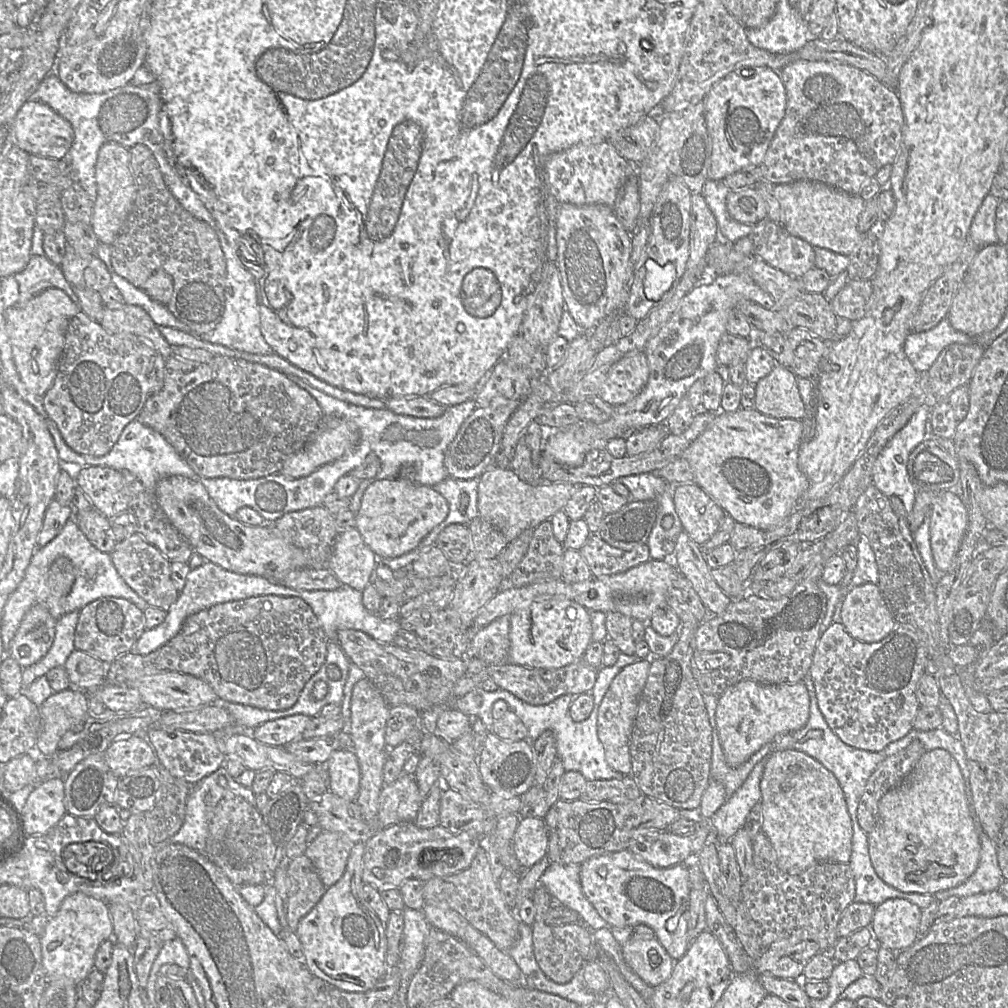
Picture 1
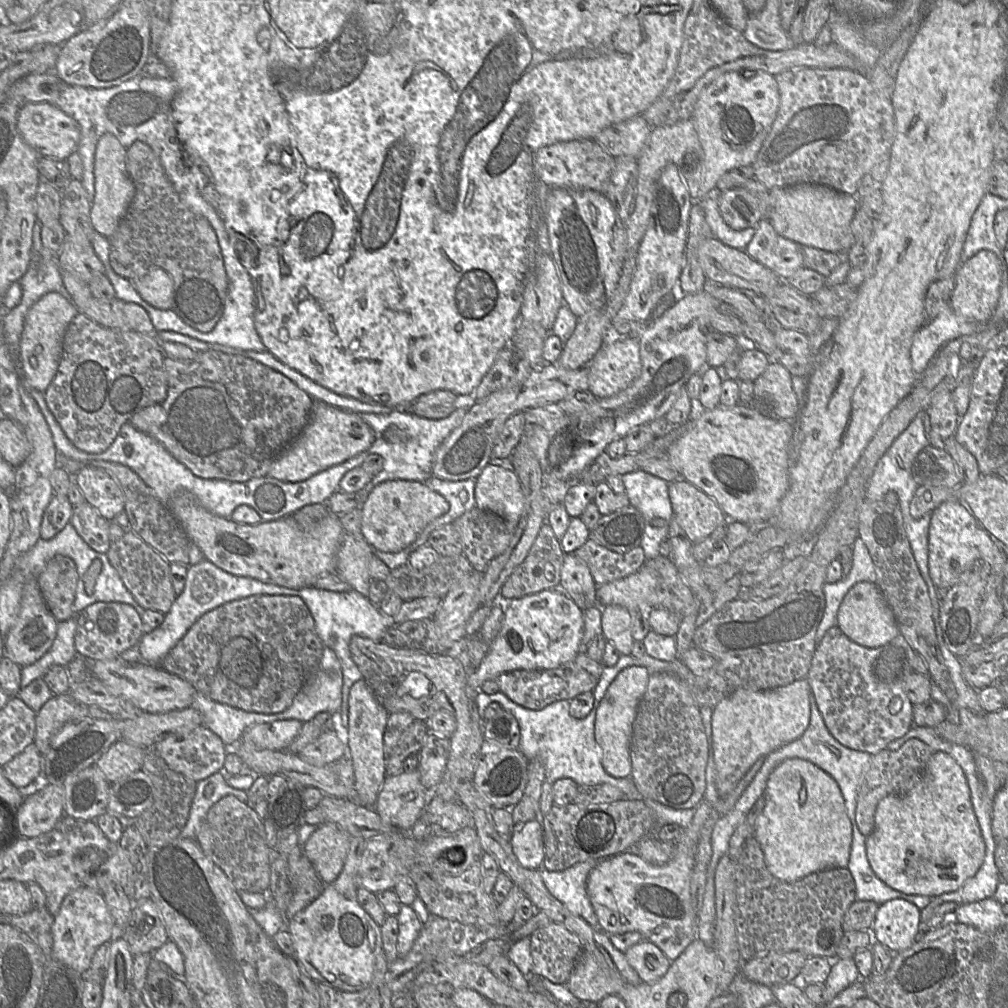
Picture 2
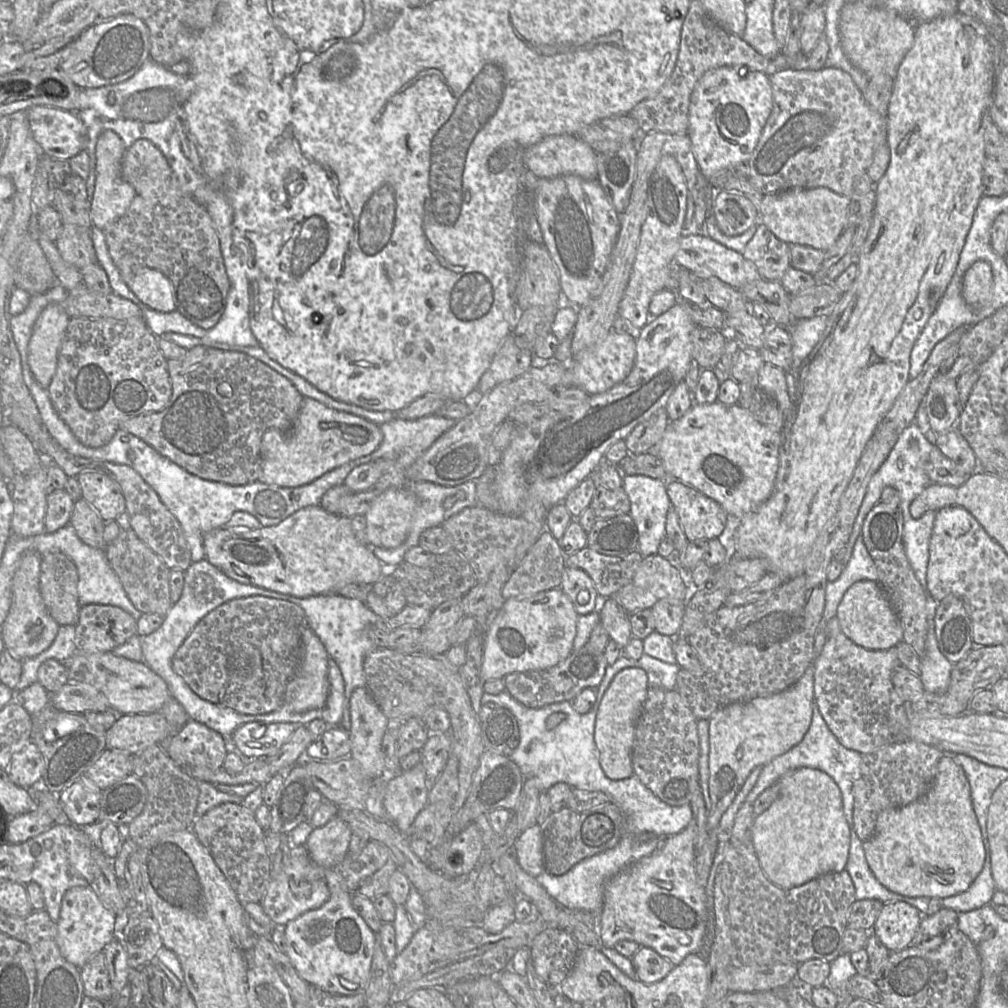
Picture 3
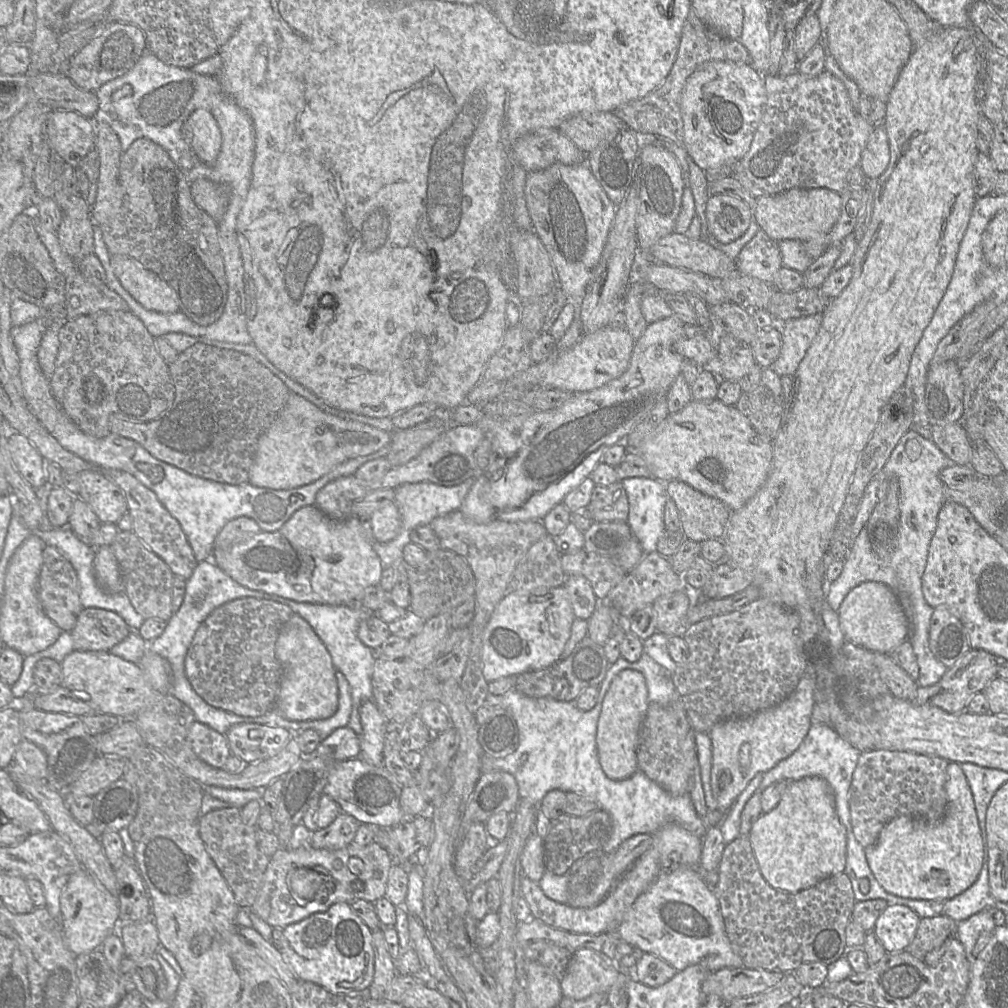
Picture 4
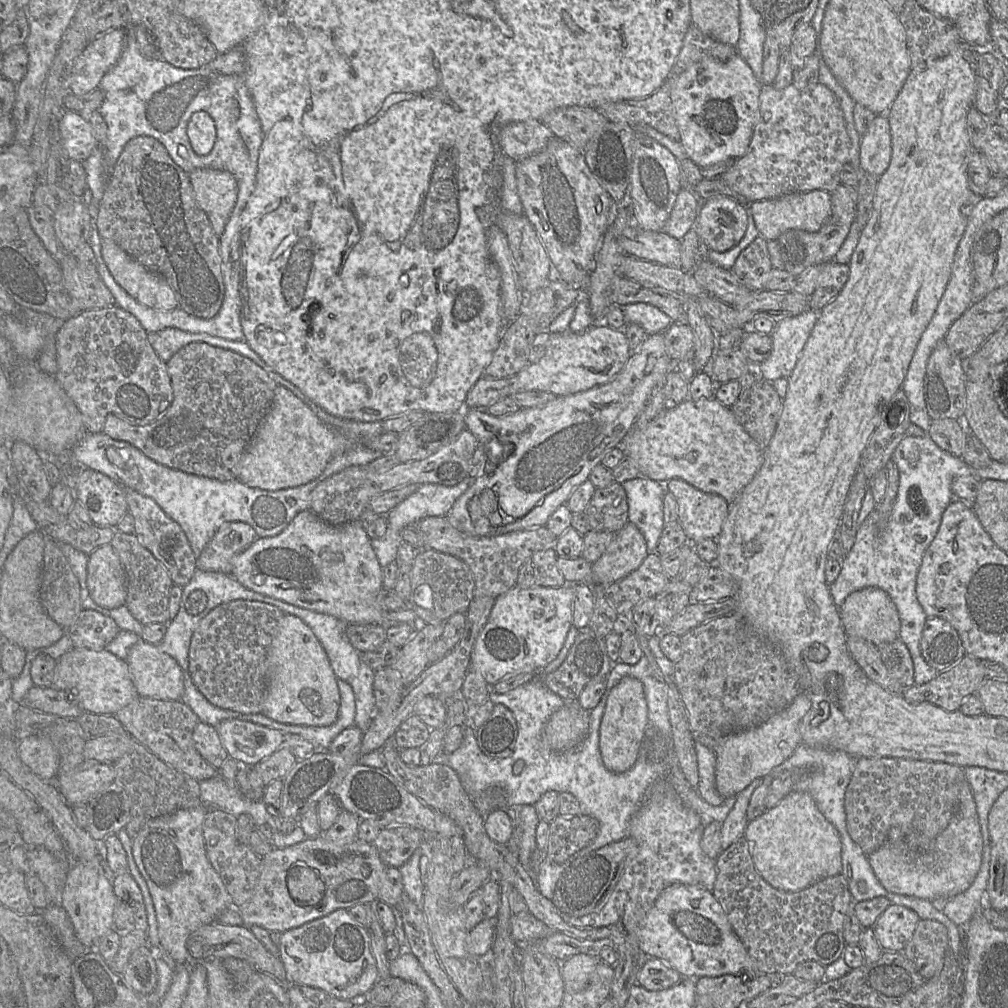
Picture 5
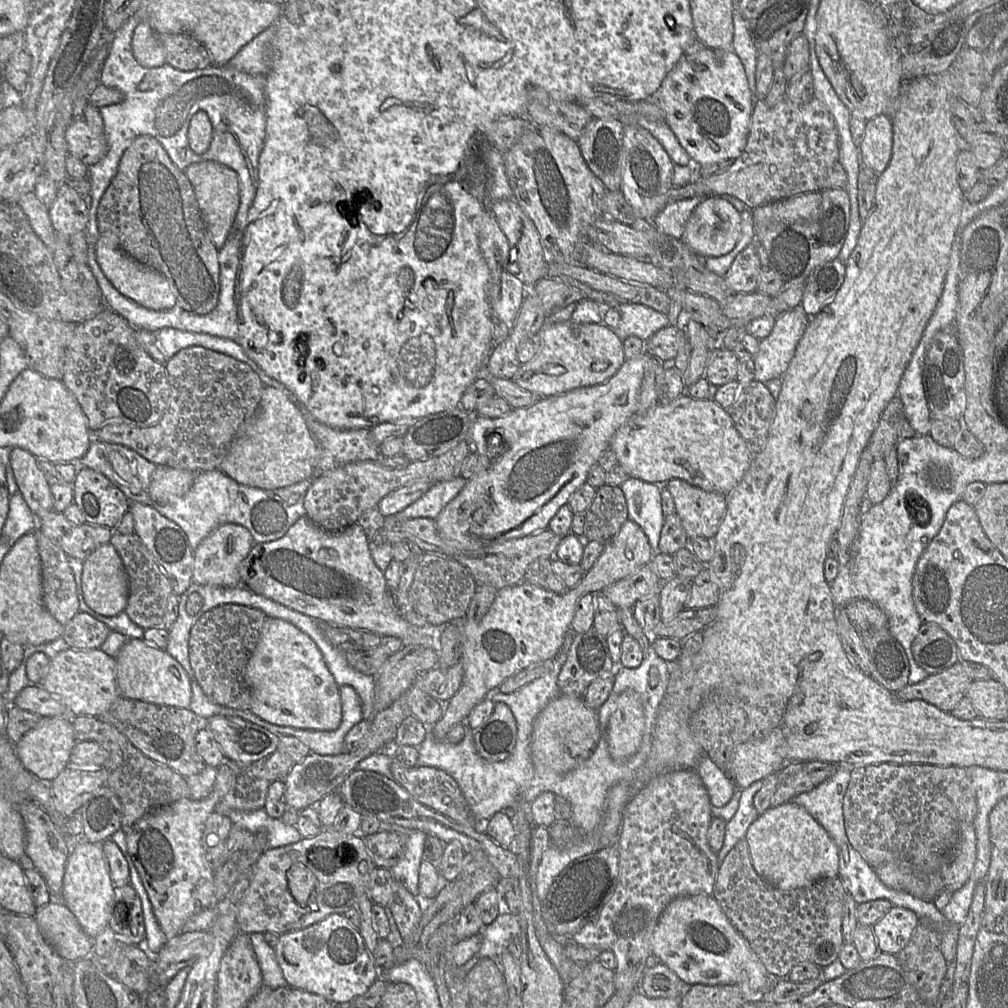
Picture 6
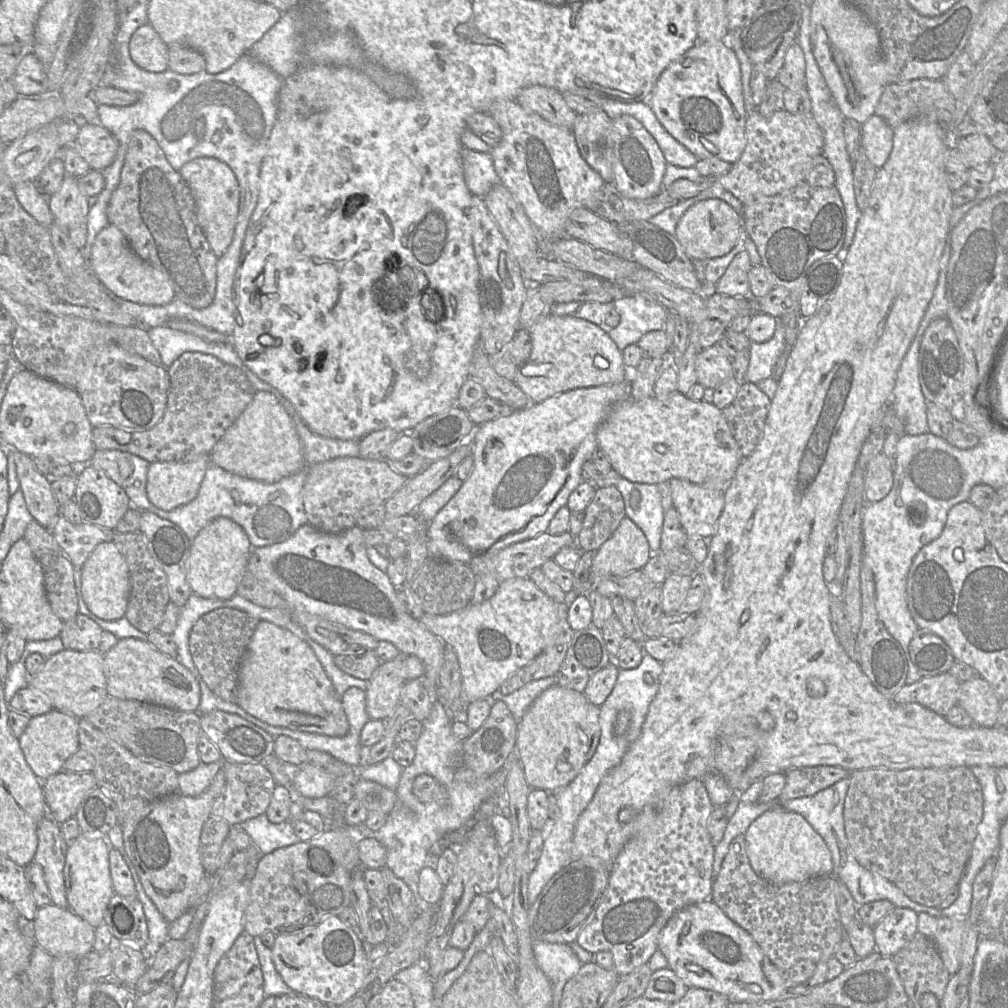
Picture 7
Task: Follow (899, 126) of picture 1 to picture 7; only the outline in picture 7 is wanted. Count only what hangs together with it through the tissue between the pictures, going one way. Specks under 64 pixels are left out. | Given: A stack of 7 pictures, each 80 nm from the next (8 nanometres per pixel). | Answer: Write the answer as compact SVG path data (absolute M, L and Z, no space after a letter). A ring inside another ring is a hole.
M781 107L770 117L765 117L755 108L747 116L745 133L745 149L727 174L703 178L701 182L679 179L662 189L675 200L683 201L698 195L713 183L719 183L745 204L756 194L776 196L805 181L812 160L822 155L823 132L811 113L793 114Z

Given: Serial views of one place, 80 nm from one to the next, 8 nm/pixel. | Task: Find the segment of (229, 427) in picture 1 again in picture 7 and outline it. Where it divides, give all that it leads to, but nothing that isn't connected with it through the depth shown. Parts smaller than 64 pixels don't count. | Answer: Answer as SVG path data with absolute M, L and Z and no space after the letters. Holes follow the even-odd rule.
M201 352L183 353L167 368L167 373L169 375L167 405L160 422L142 432L112 426L93 427L92 438L96 449L128 452L149 463L188 462L199 455L210 455L217 441L241 415L257 392L241 369L226 364L213 355Z

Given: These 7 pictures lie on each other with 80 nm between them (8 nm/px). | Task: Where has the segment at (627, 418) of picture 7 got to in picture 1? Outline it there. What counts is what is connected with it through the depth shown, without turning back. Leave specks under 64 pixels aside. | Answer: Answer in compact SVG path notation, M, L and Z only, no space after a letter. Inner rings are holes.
M740 407L733 412L718 411L706 429L682 453L689 463L694 482L703 488L735 522L762 530L784 522L800 503L808 480L798 466L799 447L804 438L804 421L775 418L755 408Z

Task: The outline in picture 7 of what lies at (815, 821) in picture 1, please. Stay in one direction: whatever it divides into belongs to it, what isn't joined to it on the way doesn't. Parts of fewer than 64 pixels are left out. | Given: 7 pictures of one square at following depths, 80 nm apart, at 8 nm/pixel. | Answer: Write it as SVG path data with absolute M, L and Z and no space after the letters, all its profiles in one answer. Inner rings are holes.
M775 807L755 819L744 840L752 869L773 884L804 882L833 874L832 856L823 838L804 817L783 807Z

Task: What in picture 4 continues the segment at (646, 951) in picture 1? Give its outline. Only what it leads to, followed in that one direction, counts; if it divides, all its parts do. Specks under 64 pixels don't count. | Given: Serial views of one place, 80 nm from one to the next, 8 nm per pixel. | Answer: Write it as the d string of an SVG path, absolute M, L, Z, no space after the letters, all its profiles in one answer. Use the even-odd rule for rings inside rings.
M642 953L633 968L632 978L646 986L657 987L671 980L676 973L677 970L661 958Z

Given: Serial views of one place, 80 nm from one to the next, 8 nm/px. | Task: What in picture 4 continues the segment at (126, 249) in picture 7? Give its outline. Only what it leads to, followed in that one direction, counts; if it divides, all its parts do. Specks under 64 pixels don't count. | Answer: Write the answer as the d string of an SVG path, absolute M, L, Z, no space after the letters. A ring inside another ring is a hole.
M112 255L111 266L125 290L146 309L160 313L179 311L178 298L171 286L139 261Z

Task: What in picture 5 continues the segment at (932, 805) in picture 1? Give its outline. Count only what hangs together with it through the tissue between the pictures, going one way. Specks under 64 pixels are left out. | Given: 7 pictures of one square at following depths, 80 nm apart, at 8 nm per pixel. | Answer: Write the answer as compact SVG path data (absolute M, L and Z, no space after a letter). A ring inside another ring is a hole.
M968 781L960 790L953 819L928 848L909 849L903 842L904 834L900 828L891 828L885 843L867 856L876 878L887 891L931 901L939 897L953 898L970 887L981 866L983 839Z

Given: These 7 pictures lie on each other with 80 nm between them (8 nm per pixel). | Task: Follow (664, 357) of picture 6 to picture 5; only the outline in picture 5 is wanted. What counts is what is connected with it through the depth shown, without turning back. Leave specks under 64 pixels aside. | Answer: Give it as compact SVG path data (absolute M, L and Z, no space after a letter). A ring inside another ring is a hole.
M672 322L663 333L666 353L673 361L693 360L695 337L687 322Z

